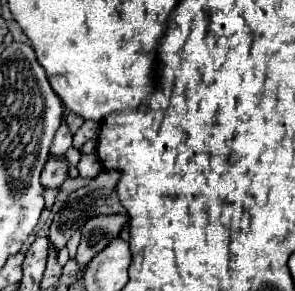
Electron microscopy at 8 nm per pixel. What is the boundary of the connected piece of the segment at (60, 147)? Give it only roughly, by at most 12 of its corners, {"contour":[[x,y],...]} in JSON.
{"contour":[[66,120],[54,136],[50,152],[64,156],[72,146],[72,134],[68,130]]}

